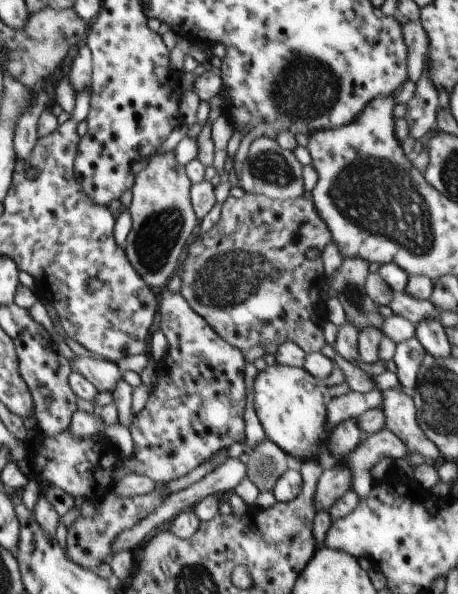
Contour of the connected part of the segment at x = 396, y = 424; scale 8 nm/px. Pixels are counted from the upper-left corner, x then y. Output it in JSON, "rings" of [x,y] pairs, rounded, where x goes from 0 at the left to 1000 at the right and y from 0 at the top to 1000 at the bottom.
{"rings":[[[882,653],[834,657],[841,719],[867,732],[893,756],[895,763],[917,763],[930,773],[952,773],[963,759],[917,722],[910,710],[913,687],[897,662]]]}

